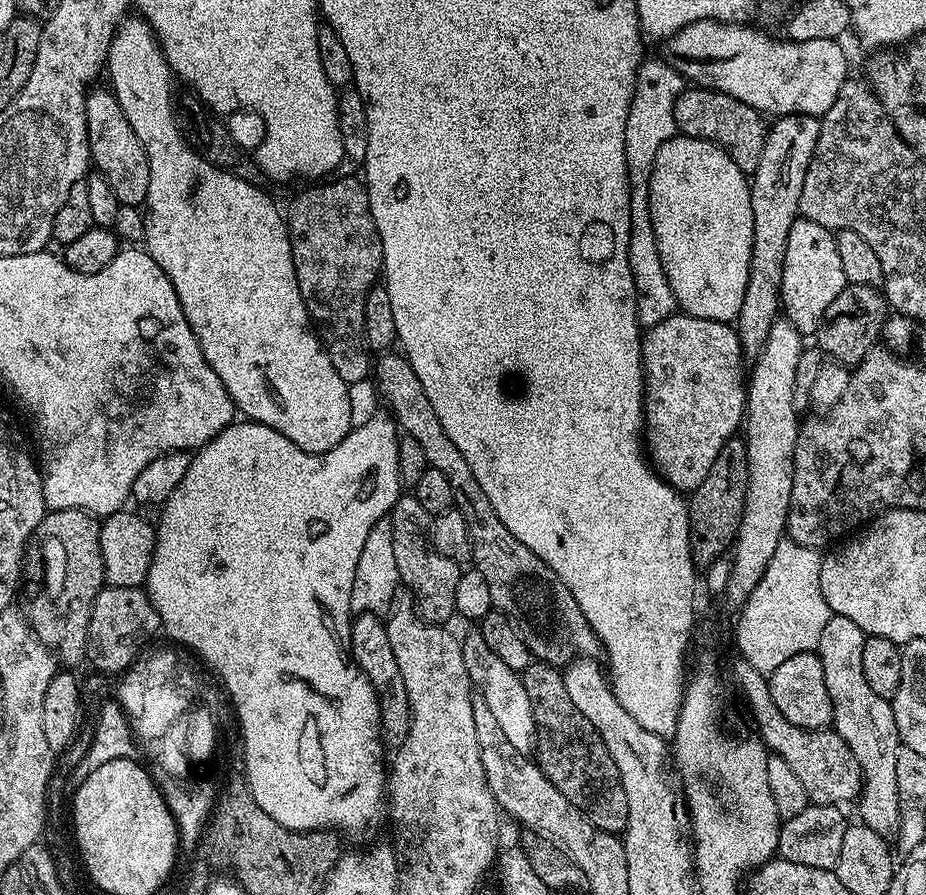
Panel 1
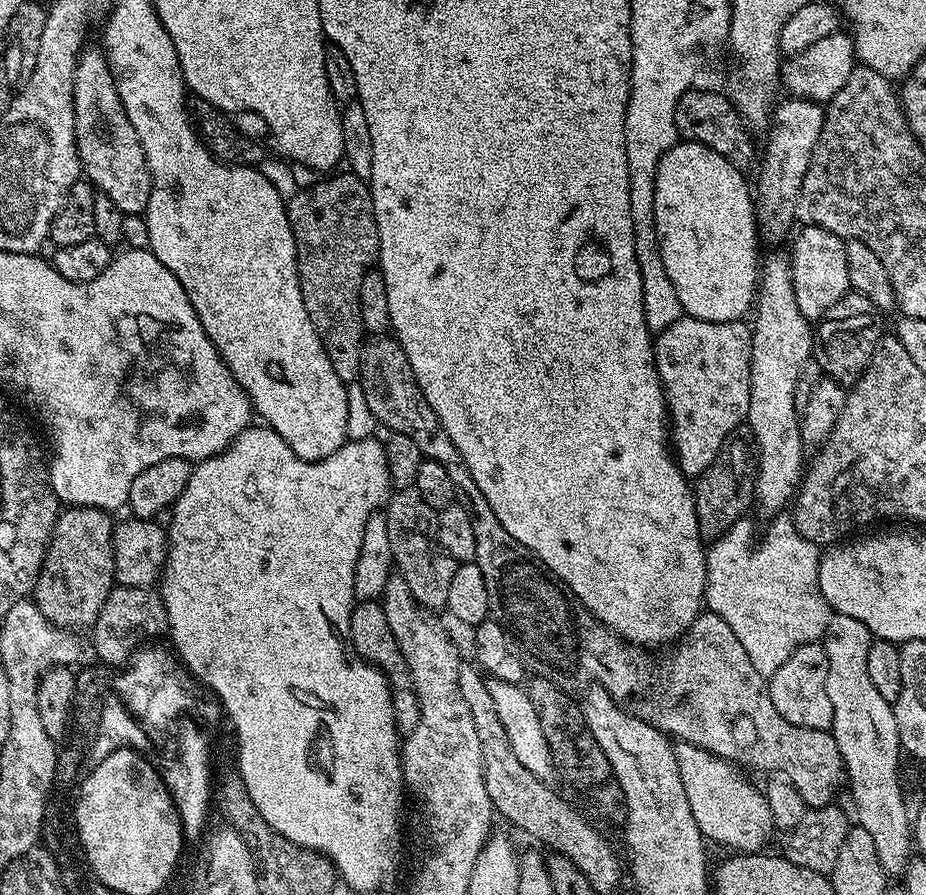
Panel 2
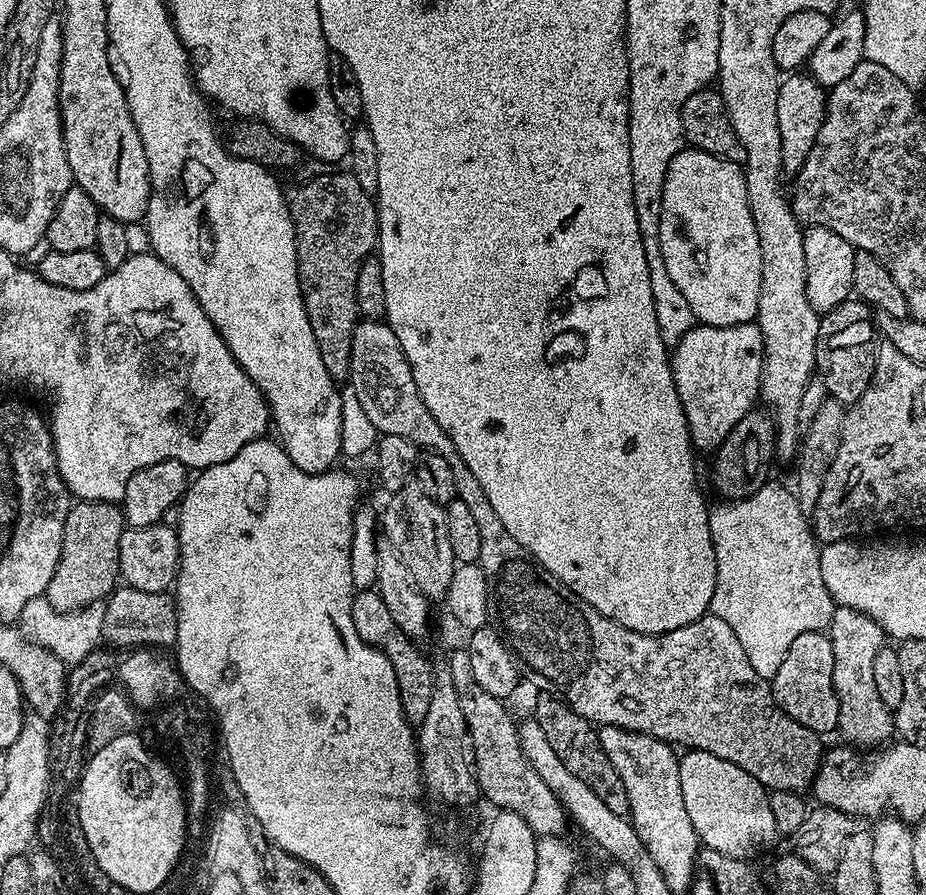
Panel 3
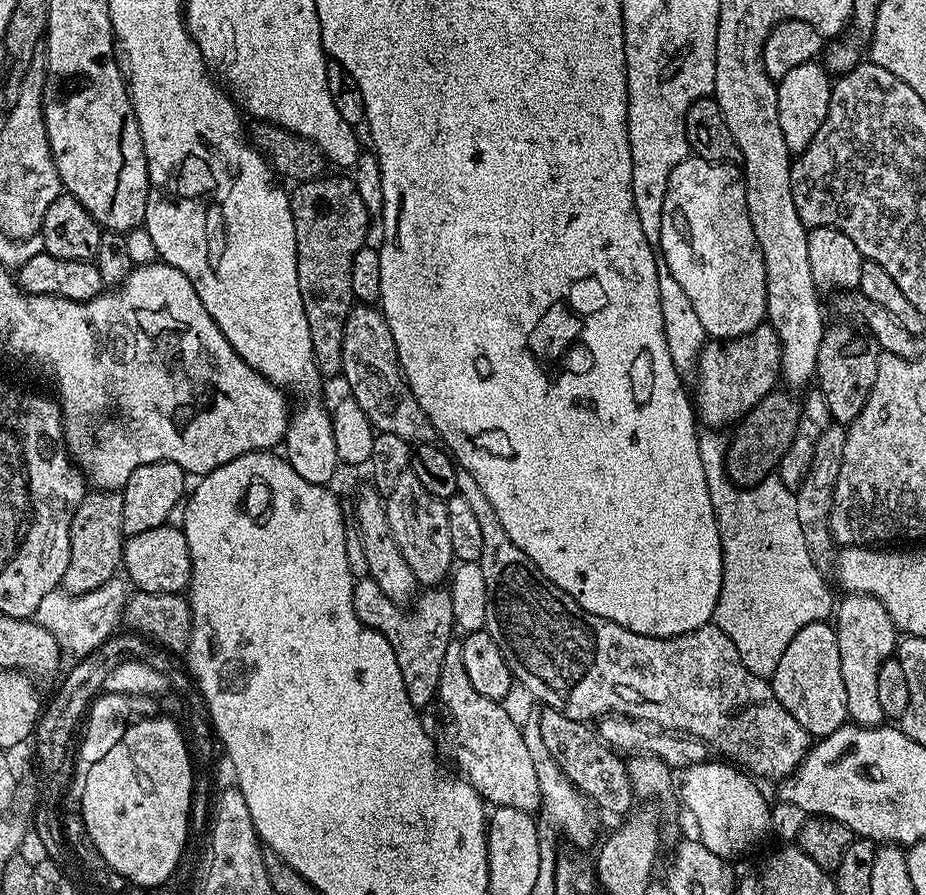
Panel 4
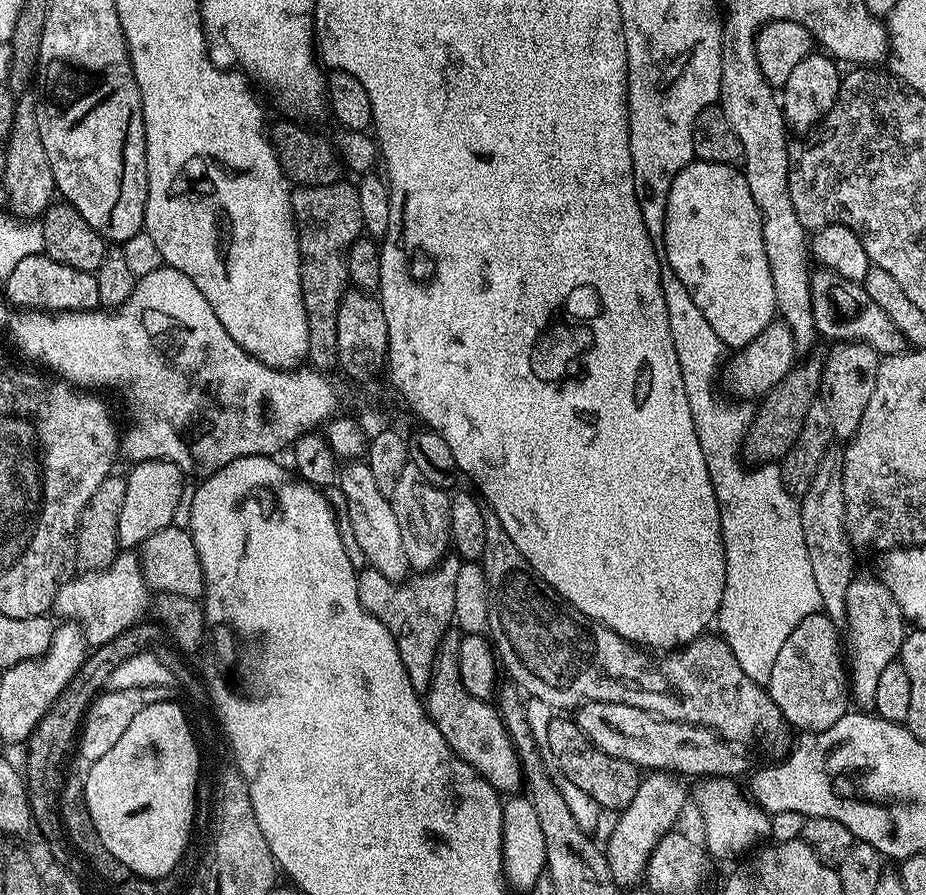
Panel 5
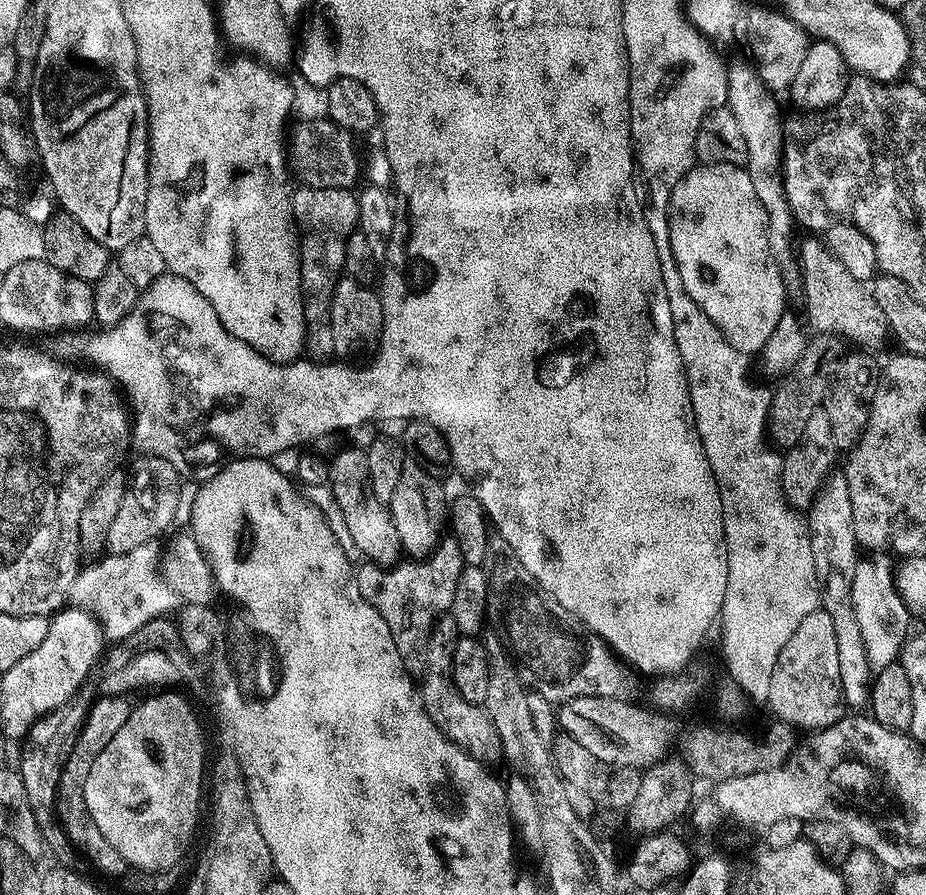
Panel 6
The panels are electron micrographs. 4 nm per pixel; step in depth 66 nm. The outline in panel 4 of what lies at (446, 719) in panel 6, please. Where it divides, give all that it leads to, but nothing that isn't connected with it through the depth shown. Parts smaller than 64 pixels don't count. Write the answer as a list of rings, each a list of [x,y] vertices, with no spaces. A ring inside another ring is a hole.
[[[453,638],[446,646],[446,658],[442,662],[442,674],[440,675],[439,703],[444,703],[444,708],[452,712],[452,724],[456,727],[456,740],[460,743],[460,749],[456,752],[456,760],[460,763],[463,775],[478,789],[489,805],[500,807],[514,807],[531,814],[540,811],[540,792],[537,771],[534,770],[533,759],[523,741],[520,733],[520,725],[517,717],[507,713],[503,703],[499,700],[485,698],[474,690],[470,677],[466,675],[466,665],[462,662],[462,646],[460,640]]]

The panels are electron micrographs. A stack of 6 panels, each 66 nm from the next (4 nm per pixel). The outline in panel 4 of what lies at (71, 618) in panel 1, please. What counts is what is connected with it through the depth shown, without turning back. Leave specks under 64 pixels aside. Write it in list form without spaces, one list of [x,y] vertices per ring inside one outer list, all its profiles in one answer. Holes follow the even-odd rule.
[[[120,490],[85,491],[70,526],[70,566],[66,566],[63,591],[73,596],[89,592],[121,571],[126,539],[122,526],[123,501],[124,493]]]

